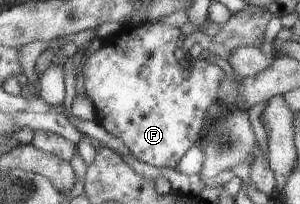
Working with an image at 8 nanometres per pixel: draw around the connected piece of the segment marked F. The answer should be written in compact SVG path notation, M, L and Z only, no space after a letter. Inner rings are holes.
M159 21L122 26L116 34L104 38L103 44L81 65L84 92L92 100L96 123L121 140L134 158L150 166L175 168L185 151L197 144L205 129L205 111L215 101L224 74L217 64L208 63L200 55L183 62L179 56L182 37L179 28Z

